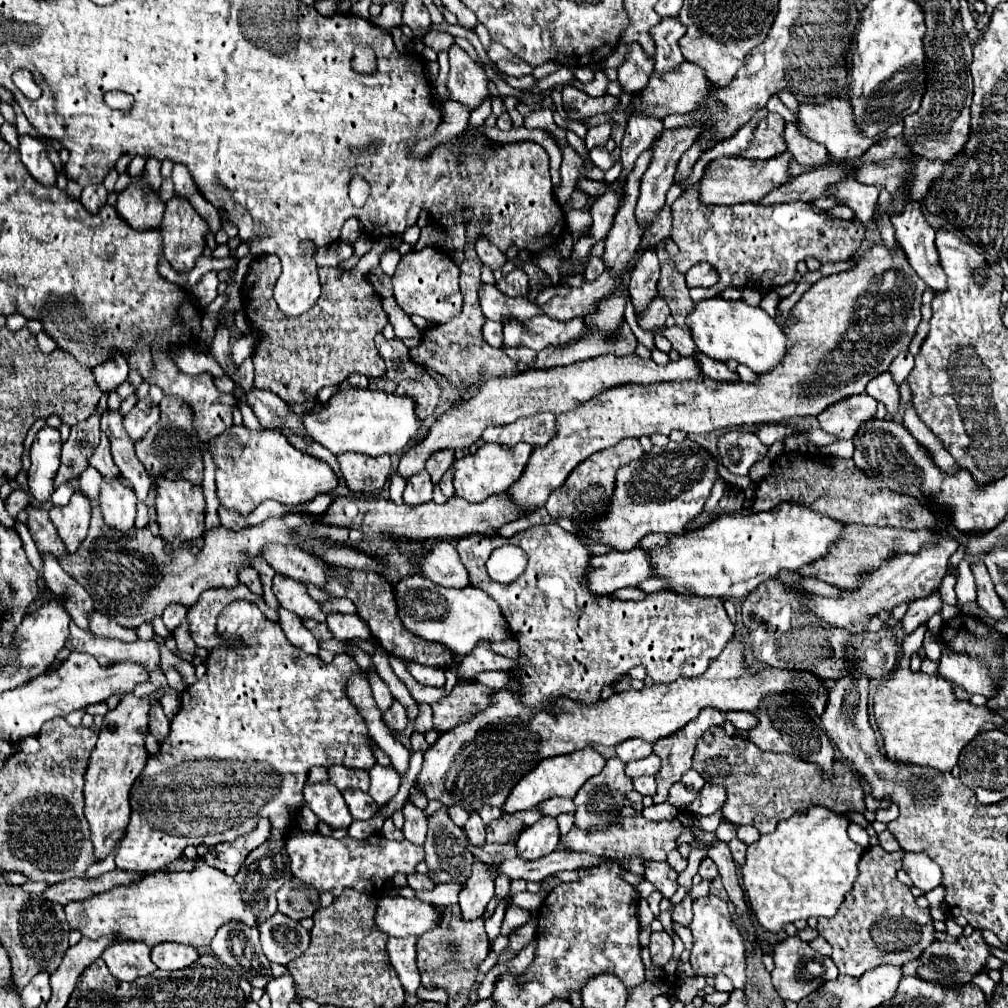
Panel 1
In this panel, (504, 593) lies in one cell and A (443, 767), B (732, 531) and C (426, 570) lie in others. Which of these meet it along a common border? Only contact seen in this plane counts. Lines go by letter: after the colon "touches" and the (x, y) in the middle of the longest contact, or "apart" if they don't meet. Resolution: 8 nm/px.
A: touches (551, 700)
B: touches (694, 595)
C: touches (462, 562)

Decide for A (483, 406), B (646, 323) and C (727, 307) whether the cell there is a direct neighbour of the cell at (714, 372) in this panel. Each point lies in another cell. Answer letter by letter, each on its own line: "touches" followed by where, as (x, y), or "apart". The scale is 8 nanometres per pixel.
A: touches (700, 365)
B: apart
C: touches (711, 356)

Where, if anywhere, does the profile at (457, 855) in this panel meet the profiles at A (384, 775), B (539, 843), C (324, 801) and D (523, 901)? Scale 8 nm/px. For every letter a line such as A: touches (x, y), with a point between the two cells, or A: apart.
A: apart
B: apart
C: apart
D: apart

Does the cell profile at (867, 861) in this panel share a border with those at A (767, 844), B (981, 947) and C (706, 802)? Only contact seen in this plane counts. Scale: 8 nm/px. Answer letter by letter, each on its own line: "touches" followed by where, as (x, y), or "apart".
A: touches (848, 891)
B: touches (924, 949)
C: apart

